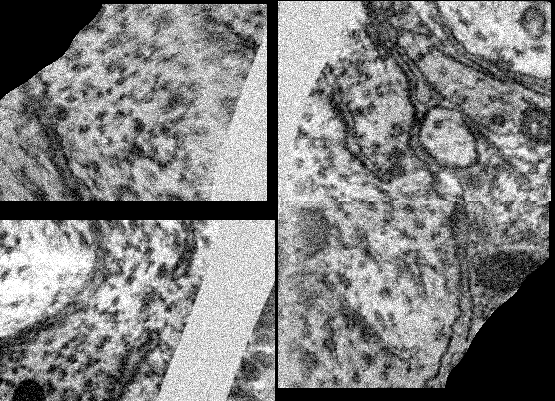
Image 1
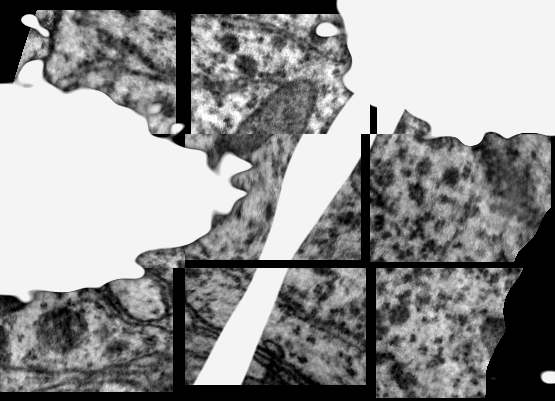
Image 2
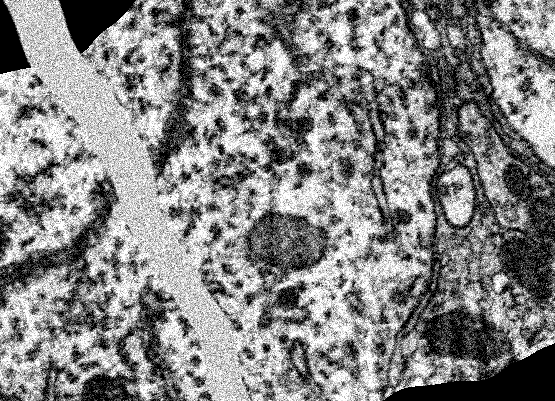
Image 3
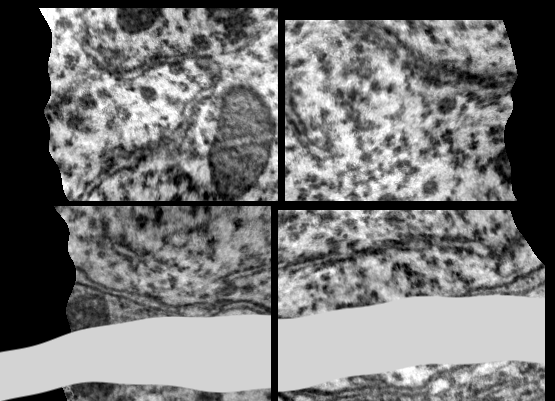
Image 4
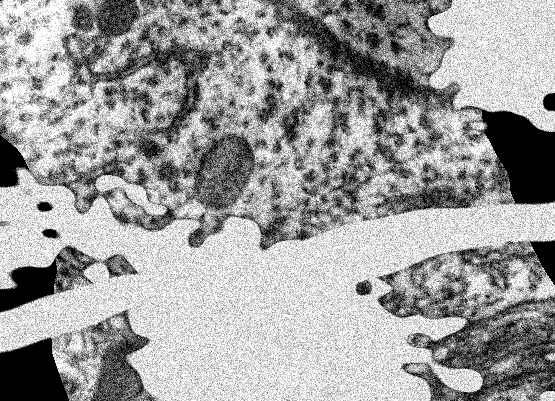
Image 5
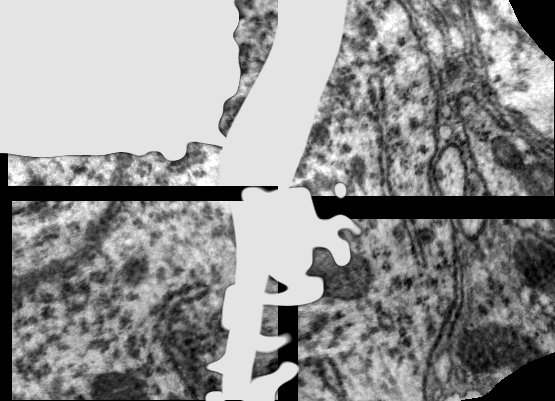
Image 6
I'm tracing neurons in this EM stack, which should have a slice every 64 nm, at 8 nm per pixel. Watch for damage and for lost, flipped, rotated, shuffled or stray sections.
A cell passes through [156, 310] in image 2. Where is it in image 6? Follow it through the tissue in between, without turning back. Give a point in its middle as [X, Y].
[448, 170]

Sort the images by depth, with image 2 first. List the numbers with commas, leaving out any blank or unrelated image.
2, 4, 1, 5, 3, 6

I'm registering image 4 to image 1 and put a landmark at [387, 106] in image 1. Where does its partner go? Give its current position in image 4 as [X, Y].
[291, 300]

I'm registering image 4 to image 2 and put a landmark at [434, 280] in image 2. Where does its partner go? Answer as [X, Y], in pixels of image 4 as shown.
[424, 169]

